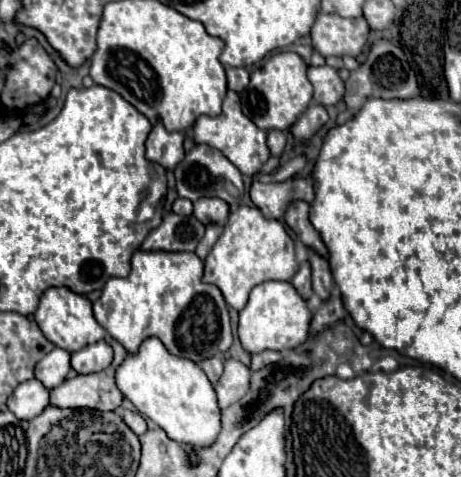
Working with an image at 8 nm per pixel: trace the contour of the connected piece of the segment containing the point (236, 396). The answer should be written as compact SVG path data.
M228 358L224 362L224 374L218 380L218 384L214 386L214 390L218 394L218 404L222 410L228 408L230 404L238 402L248 392L250 376L252 376L252 370L246 364L242 364L240 360Z

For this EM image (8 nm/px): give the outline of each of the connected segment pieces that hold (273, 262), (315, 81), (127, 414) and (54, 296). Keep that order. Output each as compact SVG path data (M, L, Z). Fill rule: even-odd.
M240 206L230 214L230 220L204 260L204 282L222 290L226 304L242 310L254 286L266 280L290 280L298 270L294 240L278 220L266 220L256 206Z
M310 66L308 80L314 86L314 102L322 106L334 106L344 96L344 82L340 80L338 72L330 66Z
M124 410L124 414L122 414L122 418L124 418L124 422L130 426L130 430L134 432L134 434L144 434L146 432L146 422L144 422L144 418L140 416L140 414L136 414L136 412L130 412L130 410Z
M48 288L40 298L34 320L40 326L42 334L52 344L56 344L68 352L78 352L84 346L94 344L106 336L106 330L96 322L94 314L92 314L92 302L86 296L76 294L68 288Z

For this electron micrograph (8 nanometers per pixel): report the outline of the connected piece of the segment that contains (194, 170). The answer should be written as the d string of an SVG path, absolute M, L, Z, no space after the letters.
M196 144L196 148L190 150L186 154L186 158L176 166L174 176L176 176L178 196L188 198L192 202L196 202L198 198L216 196L216 198L226 200L234 208L238 204L238 200L244 196L244 180L242 180L240 170L220 150L216 150L208 144Z

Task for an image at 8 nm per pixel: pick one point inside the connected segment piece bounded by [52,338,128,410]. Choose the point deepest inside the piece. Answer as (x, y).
(98, 391)

